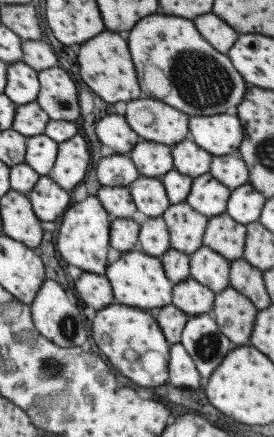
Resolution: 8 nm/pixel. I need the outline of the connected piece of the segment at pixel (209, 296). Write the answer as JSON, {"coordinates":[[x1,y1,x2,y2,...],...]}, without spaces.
{"coordinates":[[192,277,173,285,171,304,189,317,192,315,210,313,214,293,196,282]]}

